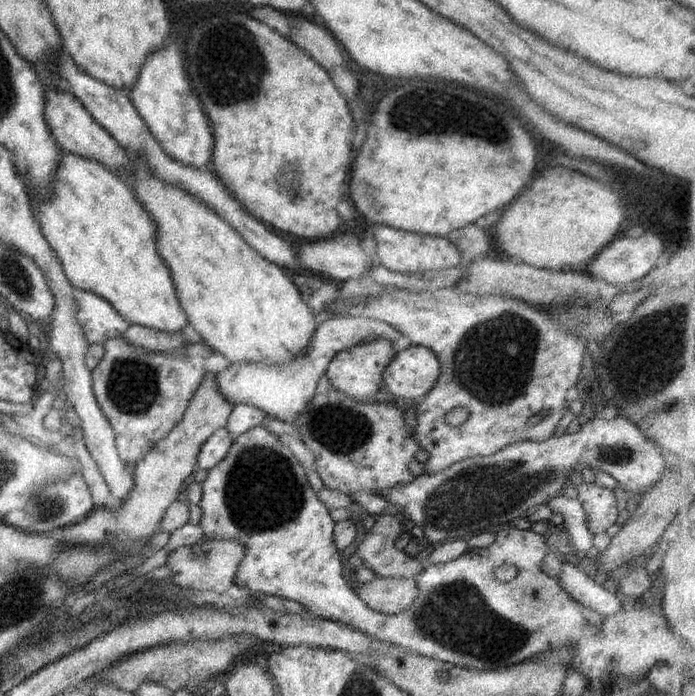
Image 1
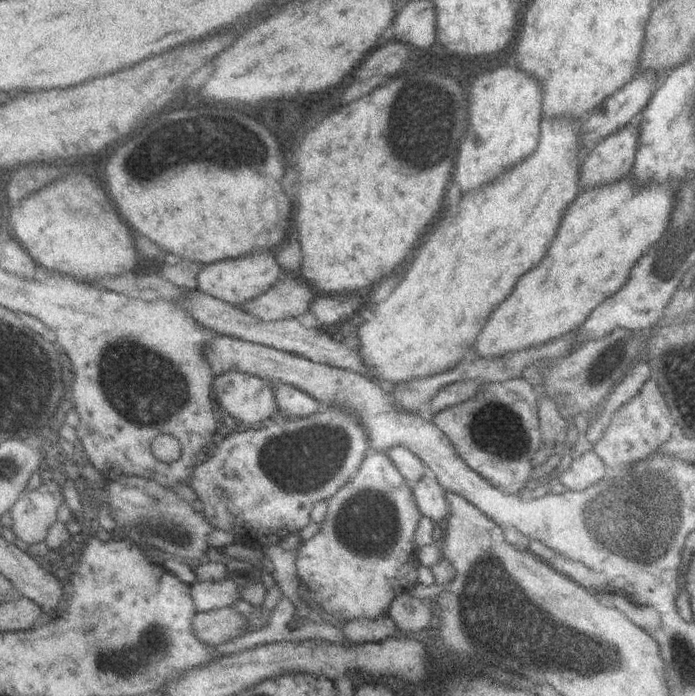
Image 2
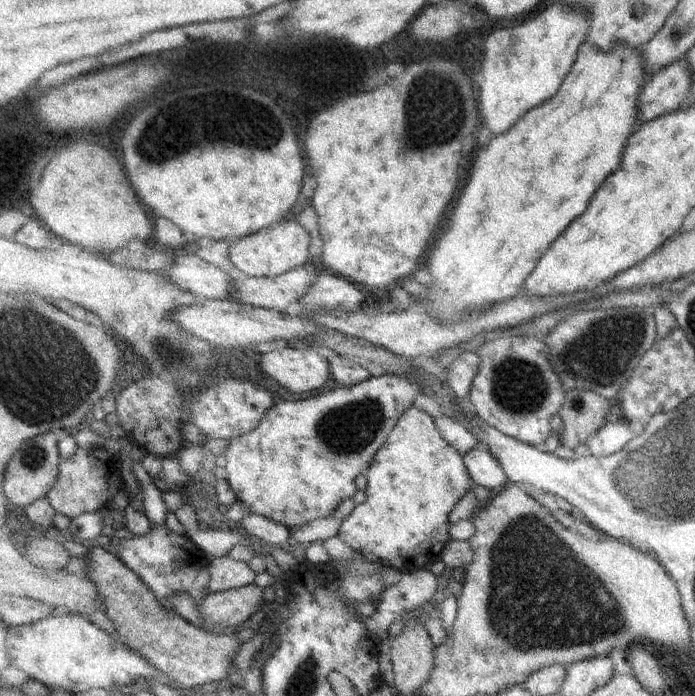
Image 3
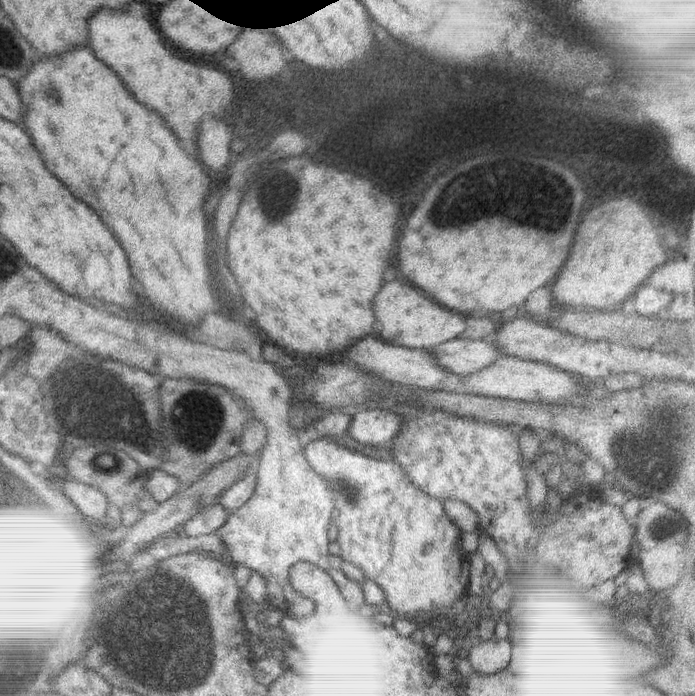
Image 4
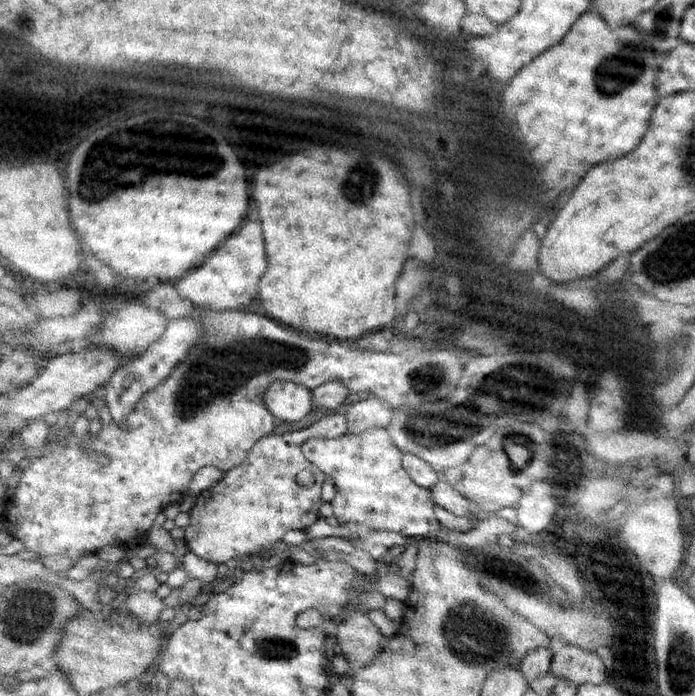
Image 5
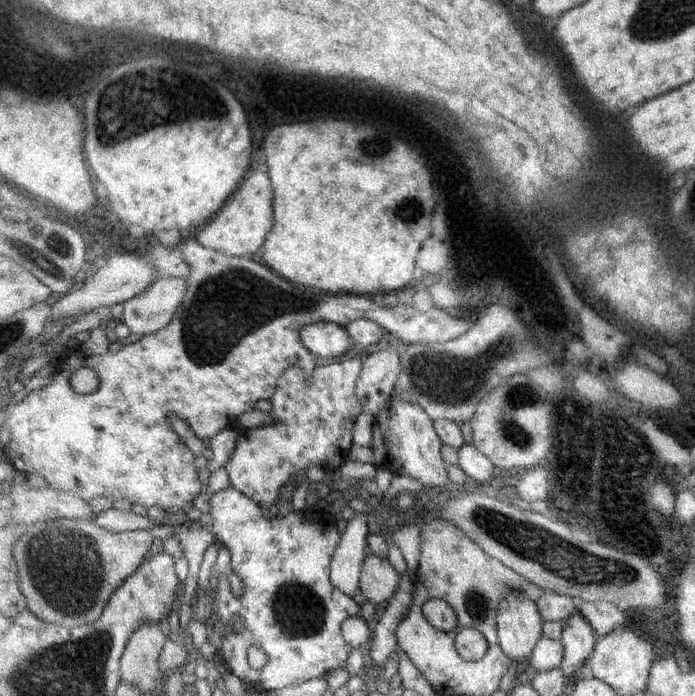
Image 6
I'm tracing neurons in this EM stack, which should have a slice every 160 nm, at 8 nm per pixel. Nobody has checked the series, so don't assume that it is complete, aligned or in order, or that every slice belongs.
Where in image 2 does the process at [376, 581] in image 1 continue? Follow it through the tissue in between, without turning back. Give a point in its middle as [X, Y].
[221, 626]

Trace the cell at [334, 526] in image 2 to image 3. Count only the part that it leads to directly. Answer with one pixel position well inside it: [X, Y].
[414, 482]

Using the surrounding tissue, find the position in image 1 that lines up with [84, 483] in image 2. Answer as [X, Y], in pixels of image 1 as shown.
[551, 466]

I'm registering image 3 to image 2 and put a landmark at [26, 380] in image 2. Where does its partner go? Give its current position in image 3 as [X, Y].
[61, 361]

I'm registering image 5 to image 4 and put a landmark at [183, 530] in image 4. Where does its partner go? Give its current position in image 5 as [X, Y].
[466, 509]

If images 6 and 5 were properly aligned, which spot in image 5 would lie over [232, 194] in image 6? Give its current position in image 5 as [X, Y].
[214, 239]

